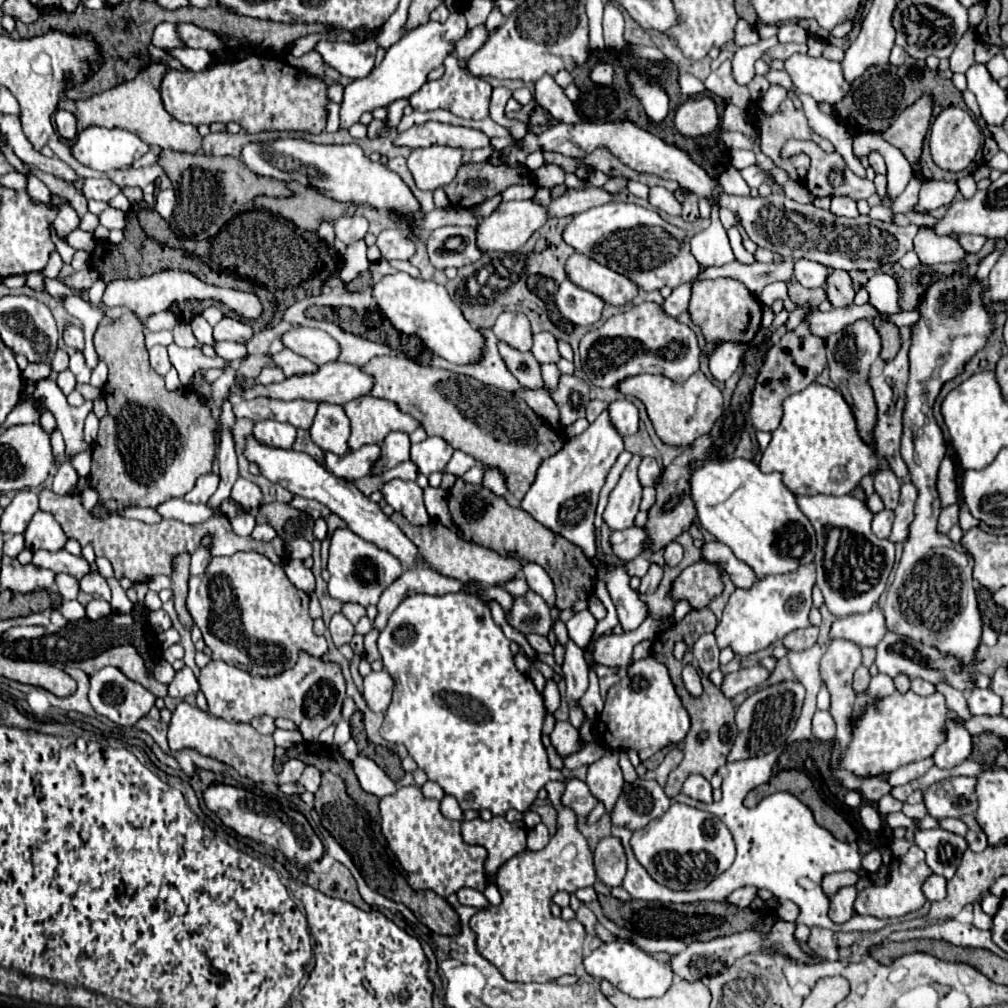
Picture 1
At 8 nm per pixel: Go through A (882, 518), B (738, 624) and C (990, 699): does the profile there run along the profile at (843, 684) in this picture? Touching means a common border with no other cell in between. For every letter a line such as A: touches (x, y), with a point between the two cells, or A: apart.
A: apart
B: apart
C: apart

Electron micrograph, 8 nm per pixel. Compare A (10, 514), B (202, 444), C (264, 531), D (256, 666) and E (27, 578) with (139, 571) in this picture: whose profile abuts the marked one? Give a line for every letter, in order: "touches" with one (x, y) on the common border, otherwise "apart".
A: touches (38, 499)
B: touches (103, 516)
C: touches (262, 540)
D: touches (251, 551)
E: apart

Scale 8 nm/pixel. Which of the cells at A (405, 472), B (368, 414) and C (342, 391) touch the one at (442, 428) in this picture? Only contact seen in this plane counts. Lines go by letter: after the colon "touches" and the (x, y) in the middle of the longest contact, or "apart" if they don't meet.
A: apart
B: touches (398, 407)
C: touches (369, 374)

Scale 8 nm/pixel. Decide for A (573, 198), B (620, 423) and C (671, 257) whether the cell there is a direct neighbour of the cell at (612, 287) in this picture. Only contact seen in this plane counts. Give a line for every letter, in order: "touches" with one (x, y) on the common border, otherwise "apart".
A: apart
B: apart
C: touches (609, 267)

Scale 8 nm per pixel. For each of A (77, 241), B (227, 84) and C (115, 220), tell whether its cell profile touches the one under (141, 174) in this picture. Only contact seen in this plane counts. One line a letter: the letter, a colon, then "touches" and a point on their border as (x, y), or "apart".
A: apart
B: apart
C: apart

